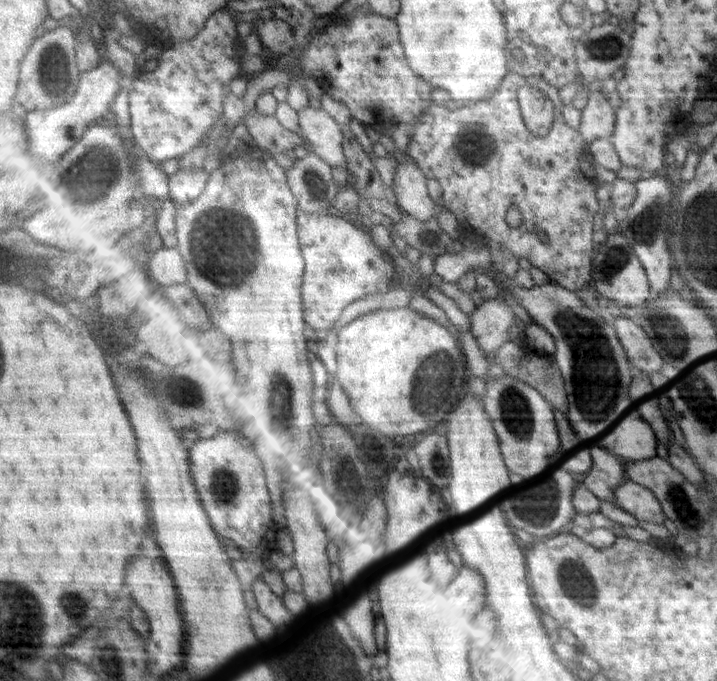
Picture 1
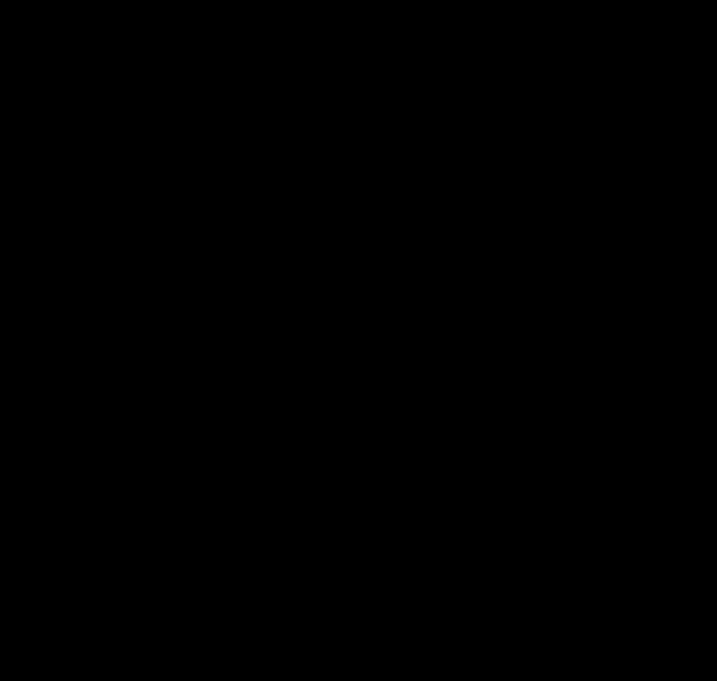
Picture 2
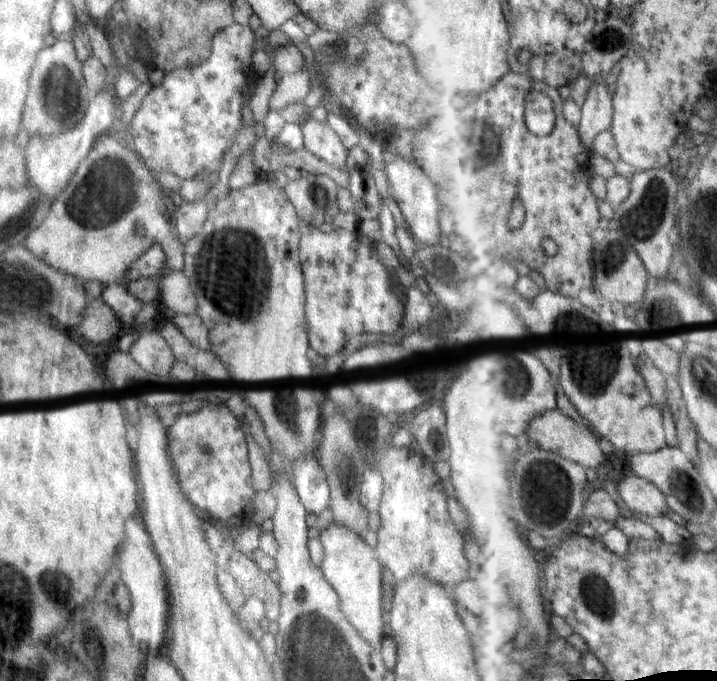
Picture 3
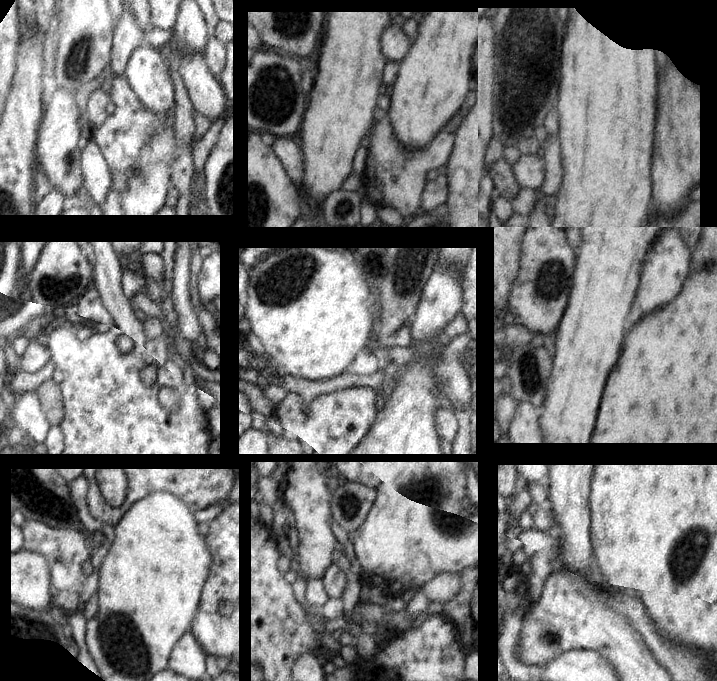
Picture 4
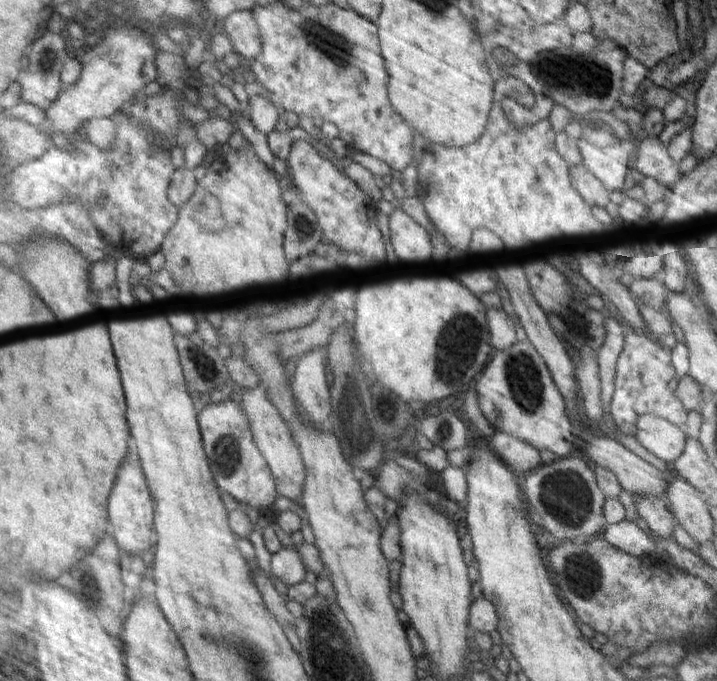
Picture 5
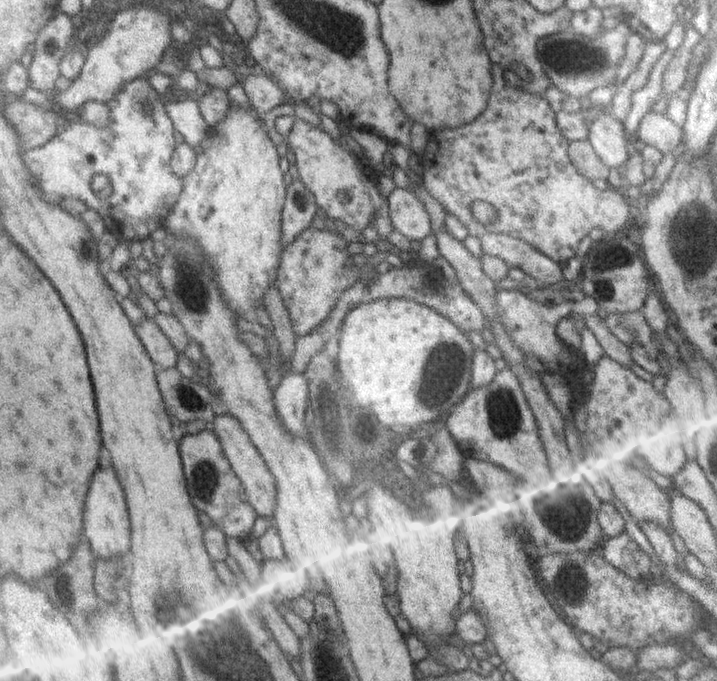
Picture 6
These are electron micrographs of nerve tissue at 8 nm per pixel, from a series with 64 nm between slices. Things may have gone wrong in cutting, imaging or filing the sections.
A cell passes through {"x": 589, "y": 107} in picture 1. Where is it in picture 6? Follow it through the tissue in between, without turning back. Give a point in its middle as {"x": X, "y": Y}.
{"x": 607, "y": 135}

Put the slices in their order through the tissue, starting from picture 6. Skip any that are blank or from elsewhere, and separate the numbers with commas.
6, 5, 4, 1, 3

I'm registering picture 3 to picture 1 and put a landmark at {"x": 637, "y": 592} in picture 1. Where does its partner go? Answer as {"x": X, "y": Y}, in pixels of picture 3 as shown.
{"x": 650, "y": 596}

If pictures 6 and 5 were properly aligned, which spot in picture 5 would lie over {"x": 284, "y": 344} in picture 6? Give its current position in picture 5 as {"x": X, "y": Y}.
{"x": 304, "y": 306}

